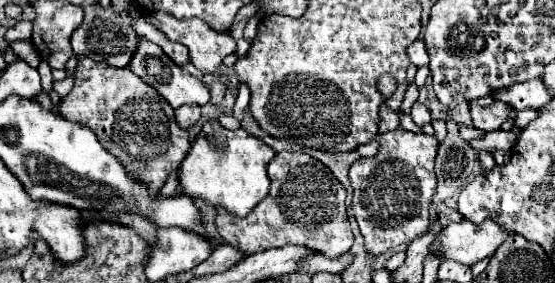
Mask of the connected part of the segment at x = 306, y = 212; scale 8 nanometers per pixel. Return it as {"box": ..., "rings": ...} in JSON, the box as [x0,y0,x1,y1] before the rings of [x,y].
{"box":[215,150,353,258],"rings":[[[285,150],[271,160],[267,172],[277,172],[277,176],[271,176],[267,198],[263,198],[251,214],[239,218],[221,206],[217,208],[215,226],[227,244],[245,254],[297,244],[319,250],[327,258],[337,258],[353,246],[353,232],[345,210],[345,188],[331,170],[327,170],[327,166],[305,152]]]}

